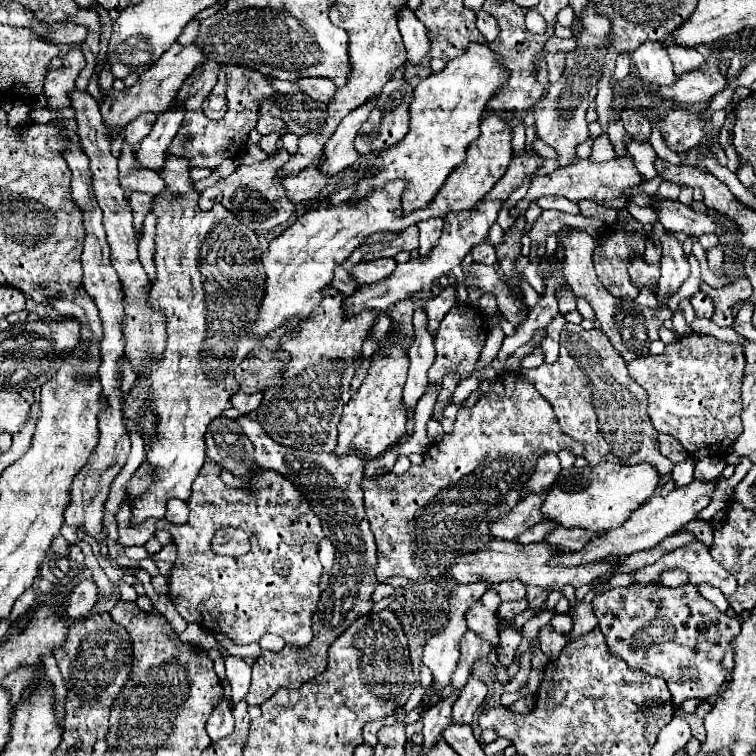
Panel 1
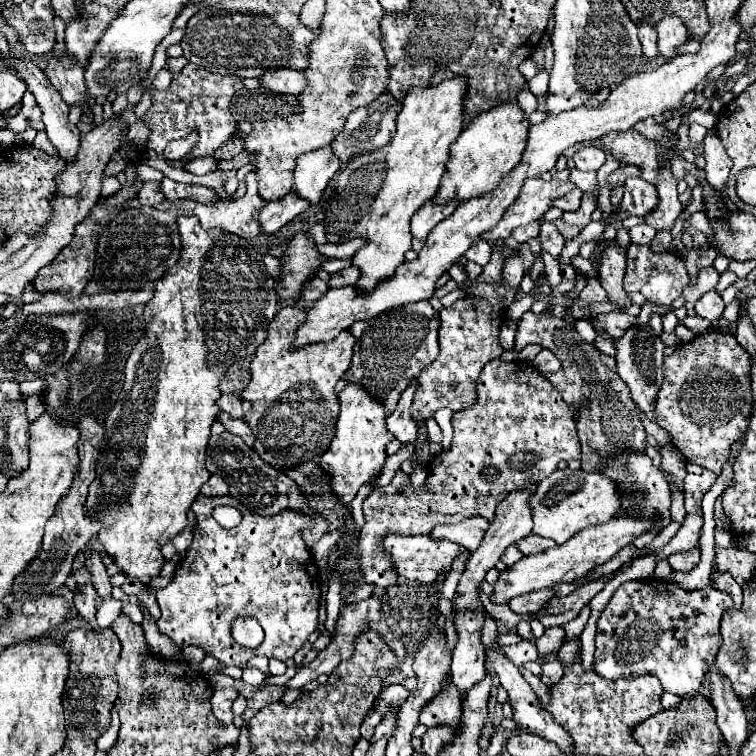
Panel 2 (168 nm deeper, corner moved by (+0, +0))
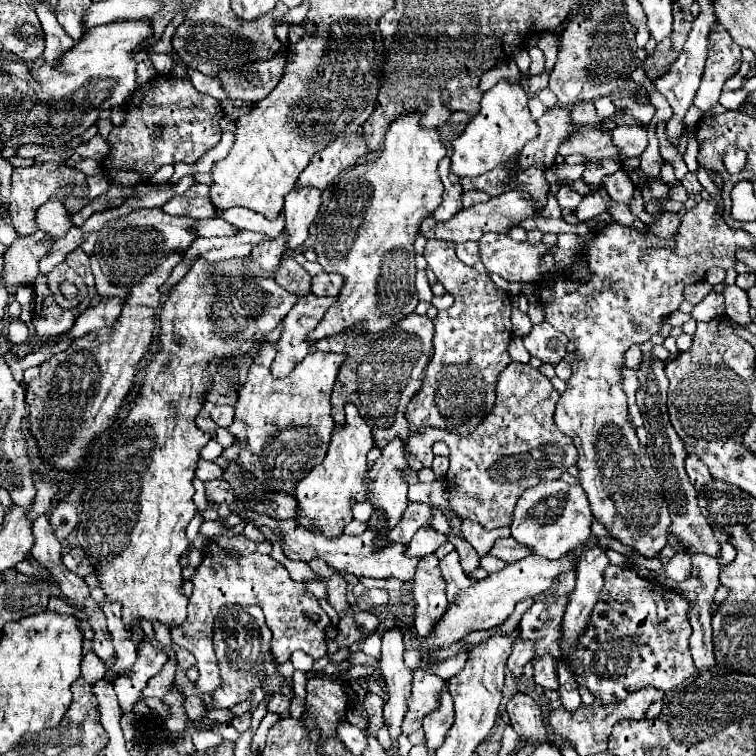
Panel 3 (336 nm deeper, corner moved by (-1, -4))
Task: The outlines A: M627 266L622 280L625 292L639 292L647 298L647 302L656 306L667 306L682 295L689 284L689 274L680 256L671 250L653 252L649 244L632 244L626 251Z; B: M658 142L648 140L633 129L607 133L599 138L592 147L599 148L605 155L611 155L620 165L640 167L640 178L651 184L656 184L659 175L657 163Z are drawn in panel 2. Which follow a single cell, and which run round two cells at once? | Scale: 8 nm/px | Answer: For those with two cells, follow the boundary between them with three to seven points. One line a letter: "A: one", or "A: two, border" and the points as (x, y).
A: one
B: one

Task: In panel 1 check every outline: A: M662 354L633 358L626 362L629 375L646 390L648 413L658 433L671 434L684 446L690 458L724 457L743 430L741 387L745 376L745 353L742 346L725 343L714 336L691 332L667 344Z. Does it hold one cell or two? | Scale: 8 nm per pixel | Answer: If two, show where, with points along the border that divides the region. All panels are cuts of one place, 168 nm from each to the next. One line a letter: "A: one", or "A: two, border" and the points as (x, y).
A: one

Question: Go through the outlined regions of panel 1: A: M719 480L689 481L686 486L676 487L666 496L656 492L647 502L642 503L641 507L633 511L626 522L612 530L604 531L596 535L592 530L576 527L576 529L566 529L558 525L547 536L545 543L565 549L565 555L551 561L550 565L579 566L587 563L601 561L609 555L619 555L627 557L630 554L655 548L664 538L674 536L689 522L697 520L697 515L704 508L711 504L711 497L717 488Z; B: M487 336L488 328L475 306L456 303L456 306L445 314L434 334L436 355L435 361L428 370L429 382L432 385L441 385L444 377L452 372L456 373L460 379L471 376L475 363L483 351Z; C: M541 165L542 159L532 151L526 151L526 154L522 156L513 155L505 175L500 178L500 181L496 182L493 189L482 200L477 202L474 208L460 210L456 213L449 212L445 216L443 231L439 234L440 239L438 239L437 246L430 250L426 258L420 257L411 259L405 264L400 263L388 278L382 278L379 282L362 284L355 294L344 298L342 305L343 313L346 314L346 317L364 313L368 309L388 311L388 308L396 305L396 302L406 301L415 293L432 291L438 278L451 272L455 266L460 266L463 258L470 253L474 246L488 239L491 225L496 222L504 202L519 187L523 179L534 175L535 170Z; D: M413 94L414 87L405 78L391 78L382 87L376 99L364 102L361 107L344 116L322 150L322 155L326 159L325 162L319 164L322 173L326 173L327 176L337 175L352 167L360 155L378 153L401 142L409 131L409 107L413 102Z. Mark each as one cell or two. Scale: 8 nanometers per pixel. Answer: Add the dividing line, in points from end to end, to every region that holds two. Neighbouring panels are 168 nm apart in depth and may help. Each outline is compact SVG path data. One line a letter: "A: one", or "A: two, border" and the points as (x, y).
A: two, border (595, 534), (580, 549), (566, 553)
B: one
C: one
D: two, border (376, 99), (353, 138), (353, 145), (360, 154)

